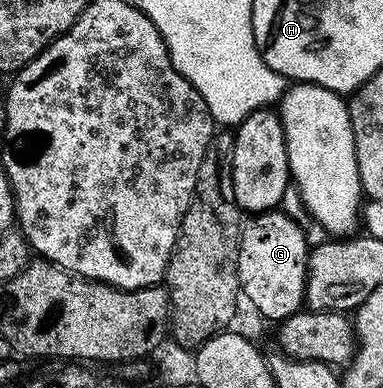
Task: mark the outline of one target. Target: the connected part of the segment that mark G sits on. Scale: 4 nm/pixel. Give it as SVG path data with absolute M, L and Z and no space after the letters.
M281 211L249 216L243 222L237 271L243 300L253 305L272 323L301 312L305 304L304 288L308 278L310 240L306 229Z

